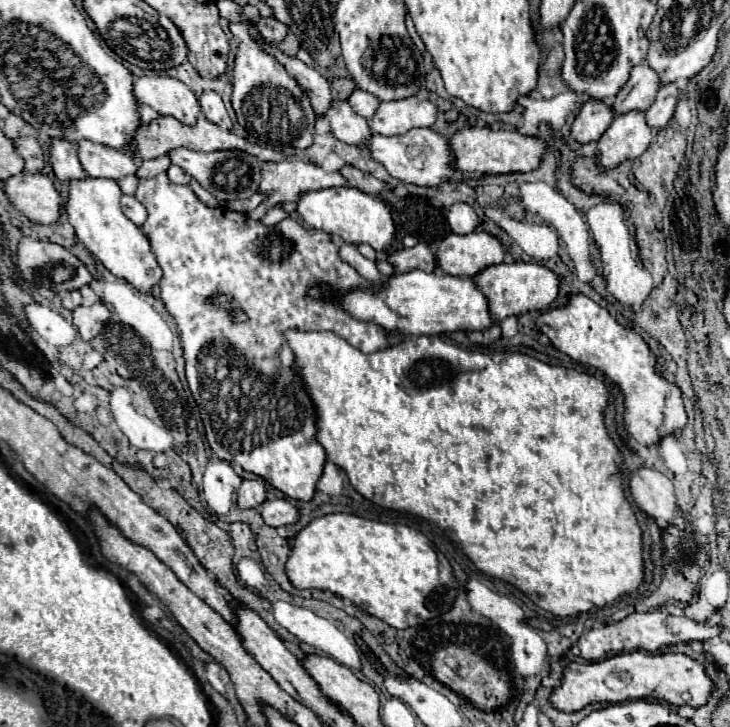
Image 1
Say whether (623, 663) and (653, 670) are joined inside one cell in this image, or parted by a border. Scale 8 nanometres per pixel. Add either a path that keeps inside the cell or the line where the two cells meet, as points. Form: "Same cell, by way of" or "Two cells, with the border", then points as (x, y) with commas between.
Same cell, by way of (638, 669)

